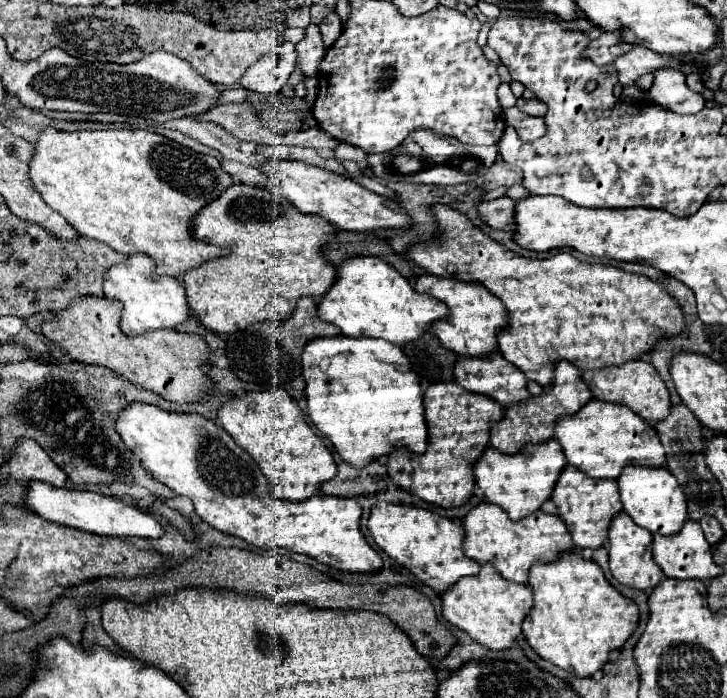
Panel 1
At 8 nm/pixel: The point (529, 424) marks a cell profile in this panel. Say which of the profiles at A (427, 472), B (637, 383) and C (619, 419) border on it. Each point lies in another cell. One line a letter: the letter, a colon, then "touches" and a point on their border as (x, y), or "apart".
A: touches (495, 423)
B: touches (587, 385)
C: touches (568, 415)

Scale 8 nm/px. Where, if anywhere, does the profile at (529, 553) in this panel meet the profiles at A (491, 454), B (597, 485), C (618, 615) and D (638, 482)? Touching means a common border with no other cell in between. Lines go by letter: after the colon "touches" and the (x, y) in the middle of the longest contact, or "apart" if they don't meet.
A: touches (507, 513)
B: touches (569, 531)
C: touches (547, 563)
D: apart

